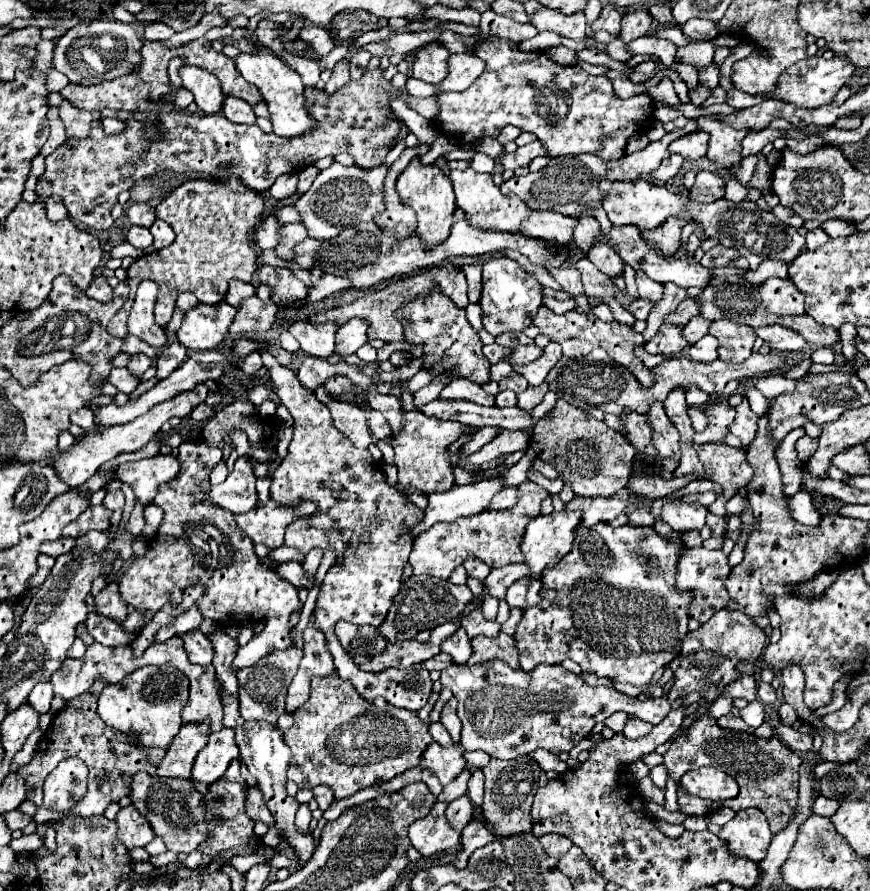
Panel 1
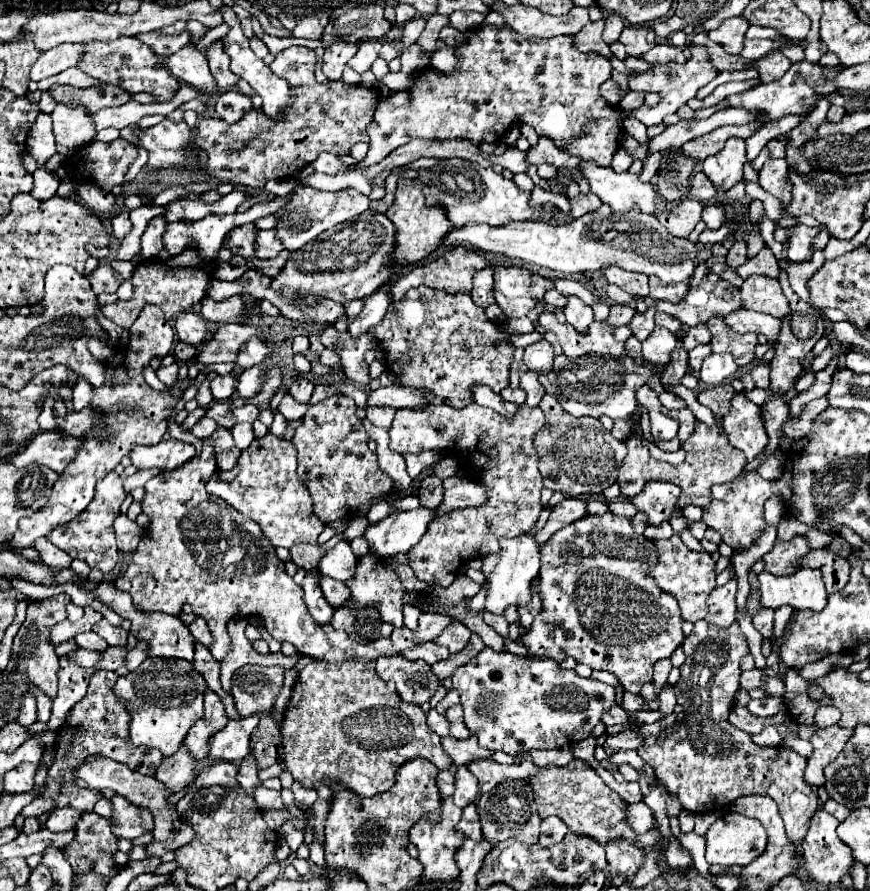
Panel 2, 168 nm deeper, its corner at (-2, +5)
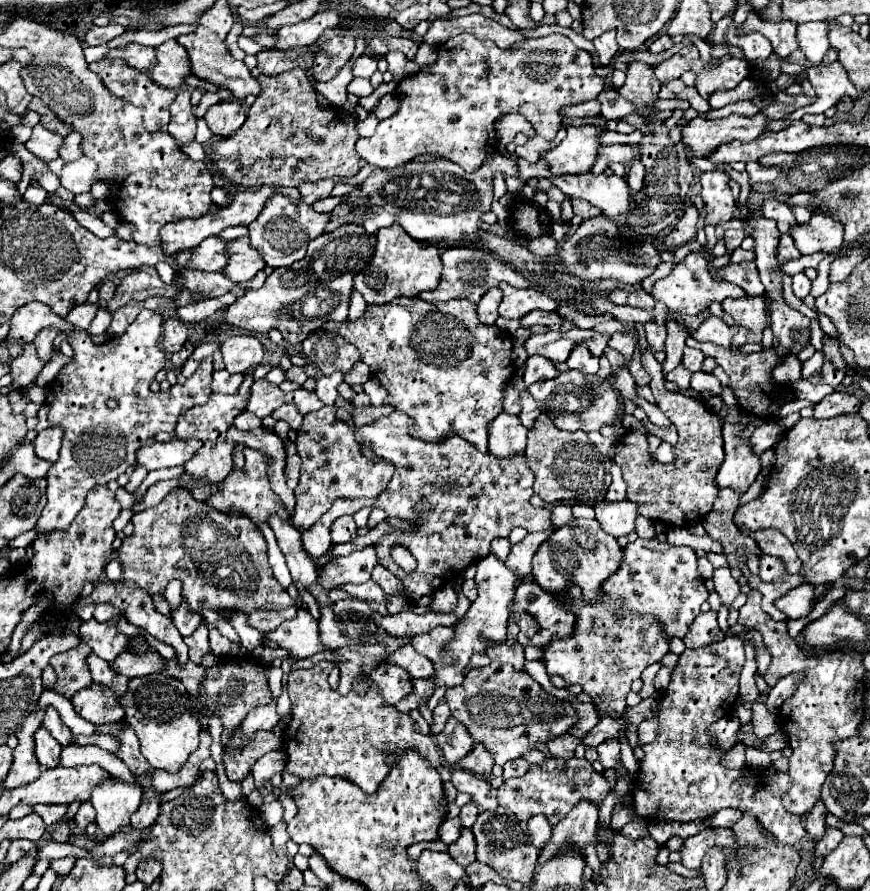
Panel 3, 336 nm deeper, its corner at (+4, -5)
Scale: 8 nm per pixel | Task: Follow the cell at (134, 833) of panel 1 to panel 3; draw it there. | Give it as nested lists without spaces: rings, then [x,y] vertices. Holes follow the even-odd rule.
[[[116,777],[104,779],[98,789],[92,791],[92,805],[98,813],[96,823],[98,827],[110,837],[120,827],[130,825],[132,813],[140,807],[142,799],[142,785],[140,783],[126,783]]]

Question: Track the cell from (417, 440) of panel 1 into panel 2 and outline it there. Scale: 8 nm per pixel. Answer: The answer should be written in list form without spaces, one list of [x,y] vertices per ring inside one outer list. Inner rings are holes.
[[[476,403],[462,409],[452,409],[450,405],[428,405],[396,411],[392,429],[388,431],[392,451],[400,455],[417,455],[438,448],[456,457],[462,469],[470,471],[472,475],[478,473],[480,483],[488,487],[488,501],[482,507],[454,509],[440,515],[430,523],[418,545],[408,551],[410,567],[420,581],[448,587],[462,569],[462,563],[476,557],[494,555],[494,551],[498,551],[500,537],[518,537],[534,529],[543,509],[540,491],[544,485],[538,471],[538,455],[532,445],[532,437],[542,425],[542,411],[526,405],[520,405],[512,419],[504,419],[504,415]]]

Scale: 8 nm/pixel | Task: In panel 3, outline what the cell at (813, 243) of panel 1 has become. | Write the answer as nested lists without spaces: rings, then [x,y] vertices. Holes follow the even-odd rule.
[[[782,235],[780,237],[780,245],[776,249],[776,257],[780,257],[780,263],[784,263],[788,259],[798,259],[800,257],[800,251],[796,249],[796,245],[794,245],[790,235]]]

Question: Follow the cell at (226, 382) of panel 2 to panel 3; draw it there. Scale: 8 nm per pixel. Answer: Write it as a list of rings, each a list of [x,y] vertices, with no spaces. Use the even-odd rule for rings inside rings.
[[[214,371],[212,373],[212,389],[218,391],[218,393],[236,393],[240,383],[242,383],[244,375],[236,373],[236,375],[230,375],[228,371]]]

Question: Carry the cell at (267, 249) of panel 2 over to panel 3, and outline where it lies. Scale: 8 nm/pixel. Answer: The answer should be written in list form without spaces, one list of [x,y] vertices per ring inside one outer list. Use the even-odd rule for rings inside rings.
[[[240,237],[240,239],[230,241],[228,253],[230,253],[230,261],[224,267],[224,275],[228,275],[236,283],[250,281],[258,271],[262,271],[266,267],[260,253],[256,253],[250,247],[248,237]]]

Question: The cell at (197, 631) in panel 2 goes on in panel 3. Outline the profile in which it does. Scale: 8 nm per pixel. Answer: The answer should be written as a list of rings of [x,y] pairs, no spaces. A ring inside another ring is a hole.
[[[182,599],[180,607],[172,609],[172,623],[176,625],[176,629],[182,633],[182,635],[192,635],[196,631],[198,625],[202,625],[202,615],[188,609],[188,603],[186,599]]]

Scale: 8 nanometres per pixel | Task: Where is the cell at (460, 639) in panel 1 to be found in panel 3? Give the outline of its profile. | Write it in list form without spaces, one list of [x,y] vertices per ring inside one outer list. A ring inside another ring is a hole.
[[[436,627],[436,629],[428,631],[428,633],[414,635],[412,641],[410,641],[410,645],[414,647],[416,653],[424,655],[426,659],[438,661],[442,647],[452,641],[452,633],[454,633],[452,627]]]

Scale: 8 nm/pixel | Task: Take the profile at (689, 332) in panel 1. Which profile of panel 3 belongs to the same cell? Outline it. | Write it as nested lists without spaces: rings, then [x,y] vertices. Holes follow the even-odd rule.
[[[690,347],[684,349],[684,359],[682,359],[682,363],[684,363],[684,367],[690,369],[692,373],[702,371],[702,361],[704,361],[704,353],[702,353],[702,351],[690,349]]]

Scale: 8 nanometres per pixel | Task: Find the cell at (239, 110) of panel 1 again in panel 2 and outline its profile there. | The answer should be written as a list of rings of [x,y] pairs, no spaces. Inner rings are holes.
[[[230,89],[218,95],[214,109],[218,117],[224,119],[226,123],[236,123],[238,119],[242,119],[242,115],[246,115],[246,111],[252,111],[252,101],[250,97],[242,95],[238,89]]]

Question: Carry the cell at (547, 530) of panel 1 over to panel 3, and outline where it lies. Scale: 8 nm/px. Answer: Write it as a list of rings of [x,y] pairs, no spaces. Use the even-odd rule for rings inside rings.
[[[488,555],[484,561],[476,563],[476,587],[478,587],[478,599],[470,605],[468,613],[464,615],[464,621],[454,627],[454,641],[444,649],[444,657],[434,663],[434,673],[430,675],[434,679],[434,687],[456,687],[462,685],[466,677],[466,667],[470,663],[470,657],[480,653],[484,655],[484,643],[478,641],[478,637],[488,637],[490,641],[506,641],[506,621],[508,621],[508,603],[514,599],[516,591],[516,575],[496,557]]]

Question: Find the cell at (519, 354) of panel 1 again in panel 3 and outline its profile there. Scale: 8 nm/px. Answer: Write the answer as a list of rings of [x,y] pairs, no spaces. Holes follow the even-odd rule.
[[[534,355],[534,357],[530,357],[526,361],[526,371],[524,371],[524,383],[526,383],[526,387],[530,387],[536,381],[546,381],[546,379],[552,379],[552,377],[558,377],[558,375],[560,375],[560,371],[546,357]]]

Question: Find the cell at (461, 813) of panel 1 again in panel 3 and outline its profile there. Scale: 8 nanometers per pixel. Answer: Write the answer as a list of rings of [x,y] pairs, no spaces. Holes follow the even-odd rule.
[[[462,829],[460,839],[448,847],[448,853],[462,867],[466,867],[472,861],[476,861],[476,841],[472,837],[472,831],[470,829]]]

